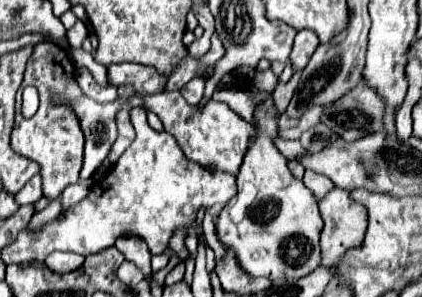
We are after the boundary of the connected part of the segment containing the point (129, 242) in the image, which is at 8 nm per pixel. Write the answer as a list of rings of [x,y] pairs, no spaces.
[[[121,237],[121,239],[117,239],[115,247],[125,255],[127,261],[135,263],[143,271],[143,275],[149,279],[149,275],[151,275],[151,265],[149,265],[151,255],[149,255],[147,245],[139,237]]]

